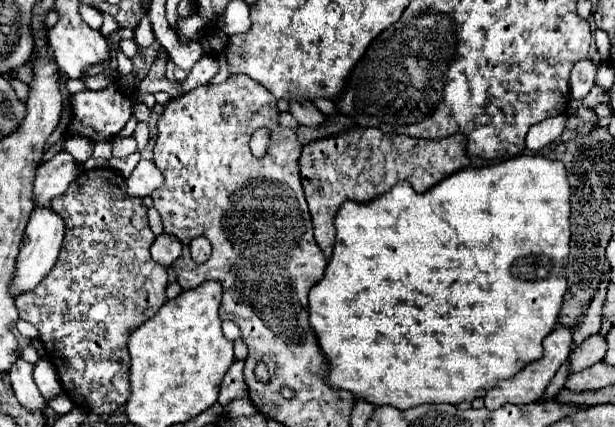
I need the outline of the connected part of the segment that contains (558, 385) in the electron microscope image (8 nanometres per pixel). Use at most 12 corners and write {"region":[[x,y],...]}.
{"region":[[565,364],[559,368],[545,394],[537,400],[549,400],[555,396],[567,380]]}

